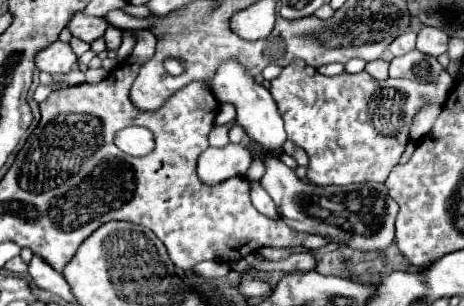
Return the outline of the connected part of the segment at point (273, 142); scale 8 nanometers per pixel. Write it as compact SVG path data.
M227 60L221 64L211 80L211 88L215 98L221 104L233 104L237 108L237 124L249 134L249 138L259 144L267 152L275 152L277 156L281 154L281 144L287 140L285 130L283 130L283 120L277 112L277 106L273 102L273 96L263 84L257 84L255 78L245 70L245 66L237 64L237 60Z

